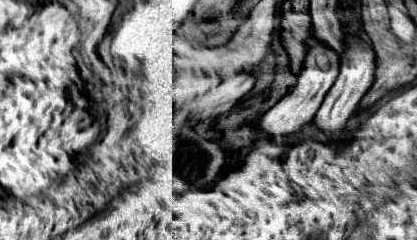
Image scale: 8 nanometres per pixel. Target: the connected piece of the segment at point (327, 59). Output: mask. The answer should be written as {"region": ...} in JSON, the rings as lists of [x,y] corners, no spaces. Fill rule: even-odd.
{"region":[[[311,34],[305,44],[307,44],[307,56],[303,60],[303,68],[299,72],[297,86],[279,104],[275,104],[271,110],[267,110],[259,120],[259,128],[265,130],[267,136],[285,138],[289,134],[295,134],[301,126],[309,124],[313,120],[323,96],[327,94],[327,90],[331,88],[331,84],[335,82],[335,78],[339,74],[339,56],[337,56],[337,52],[333,52],[333,48],[323,46],[315,34]]]}

